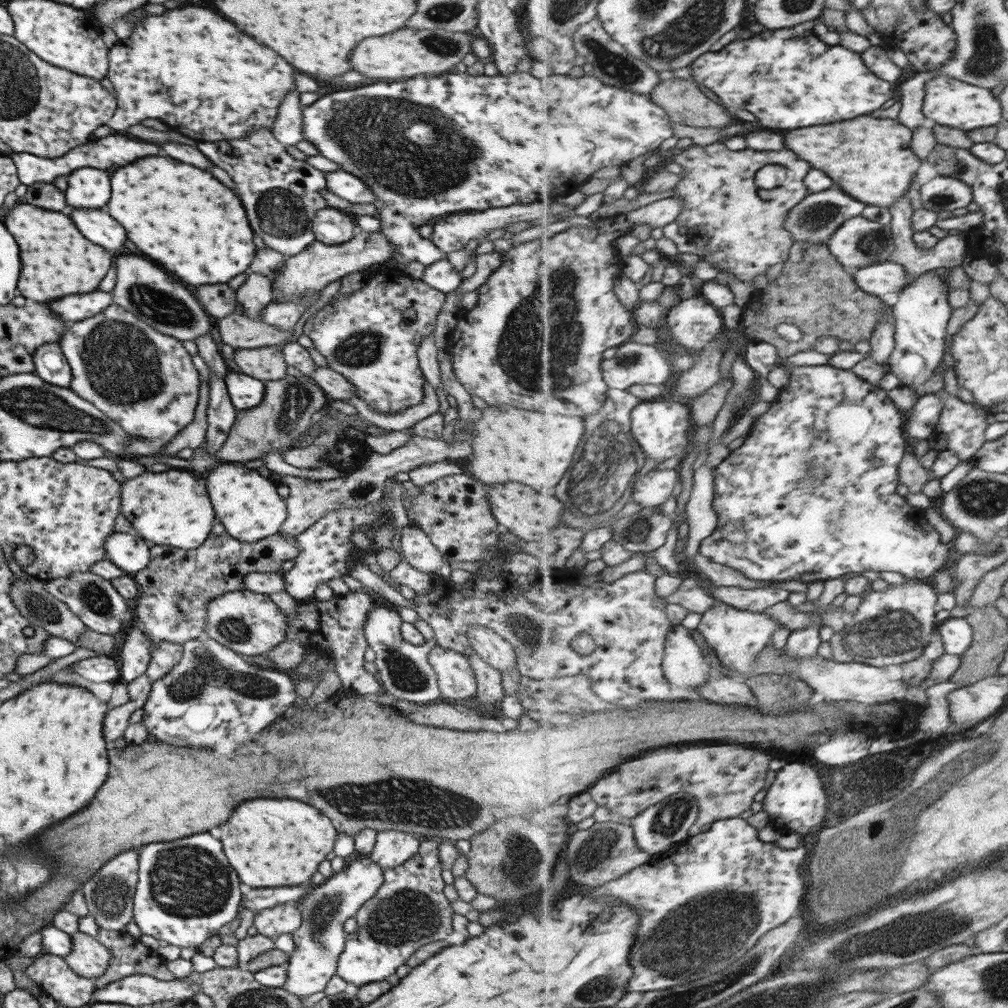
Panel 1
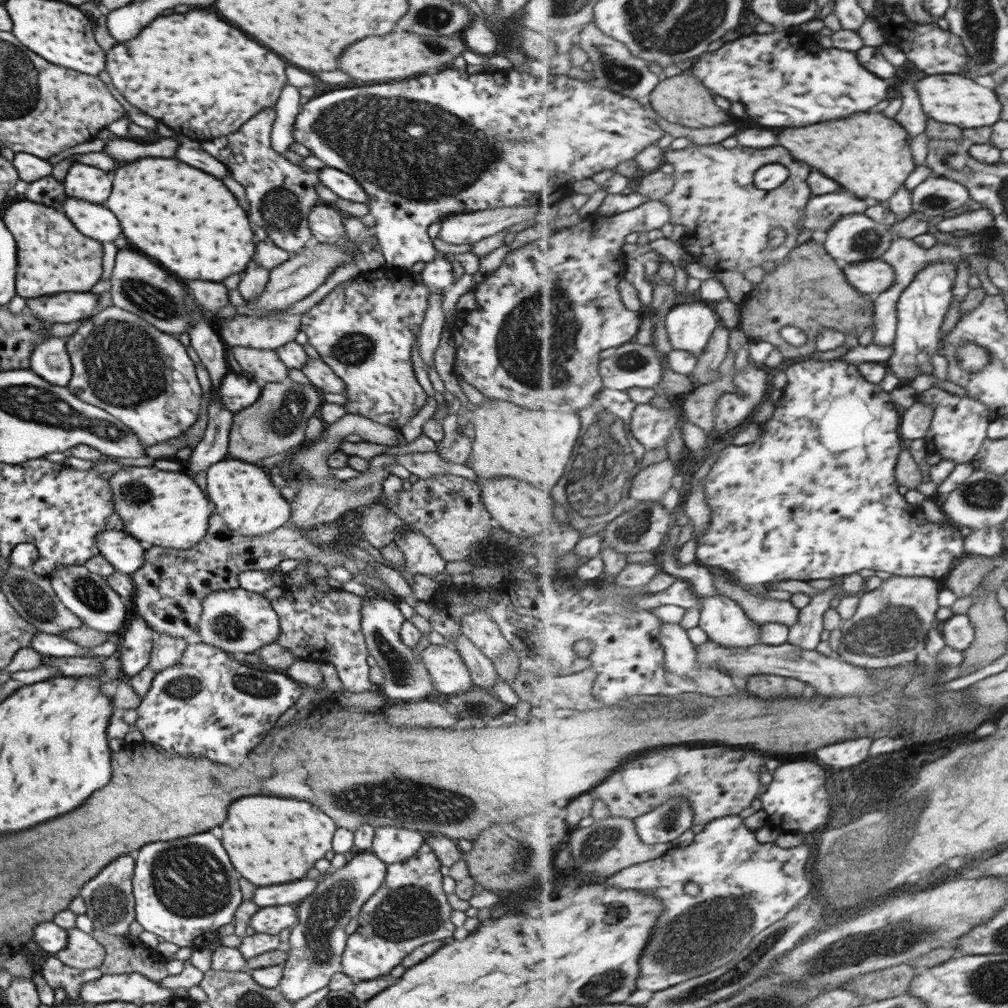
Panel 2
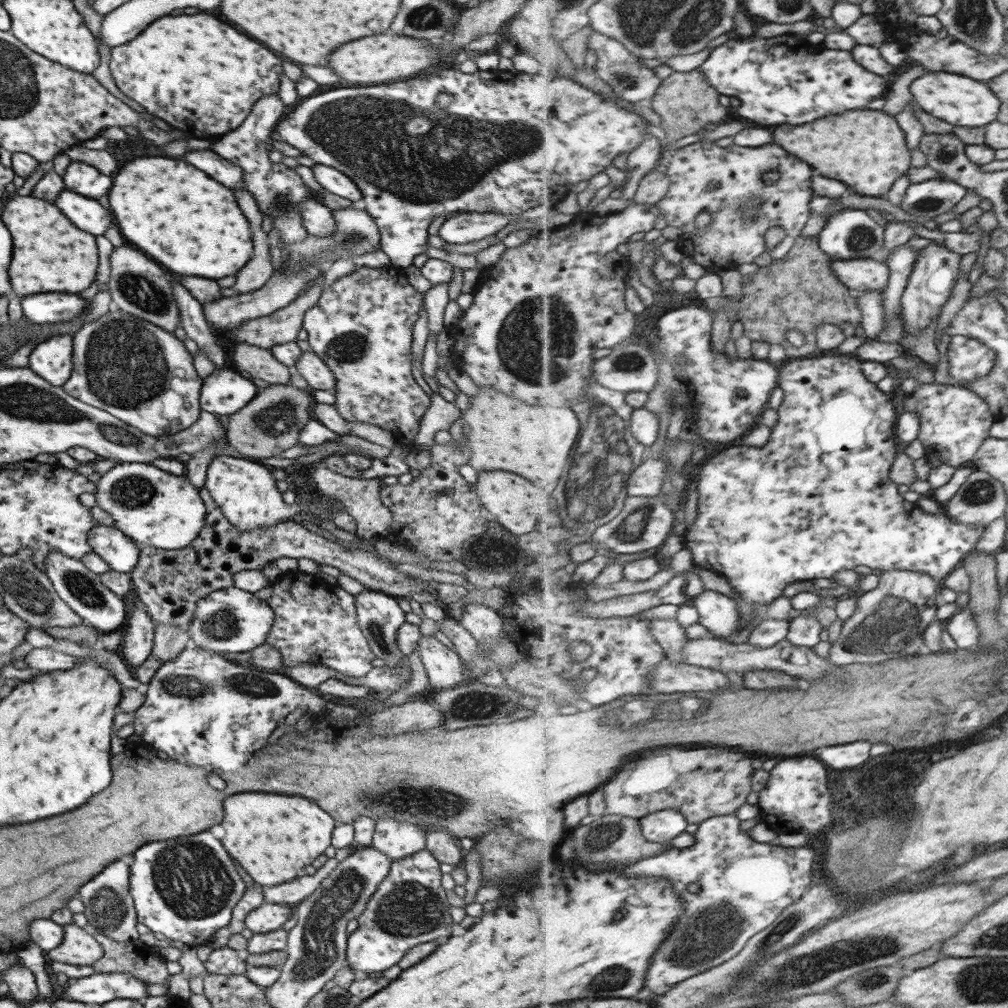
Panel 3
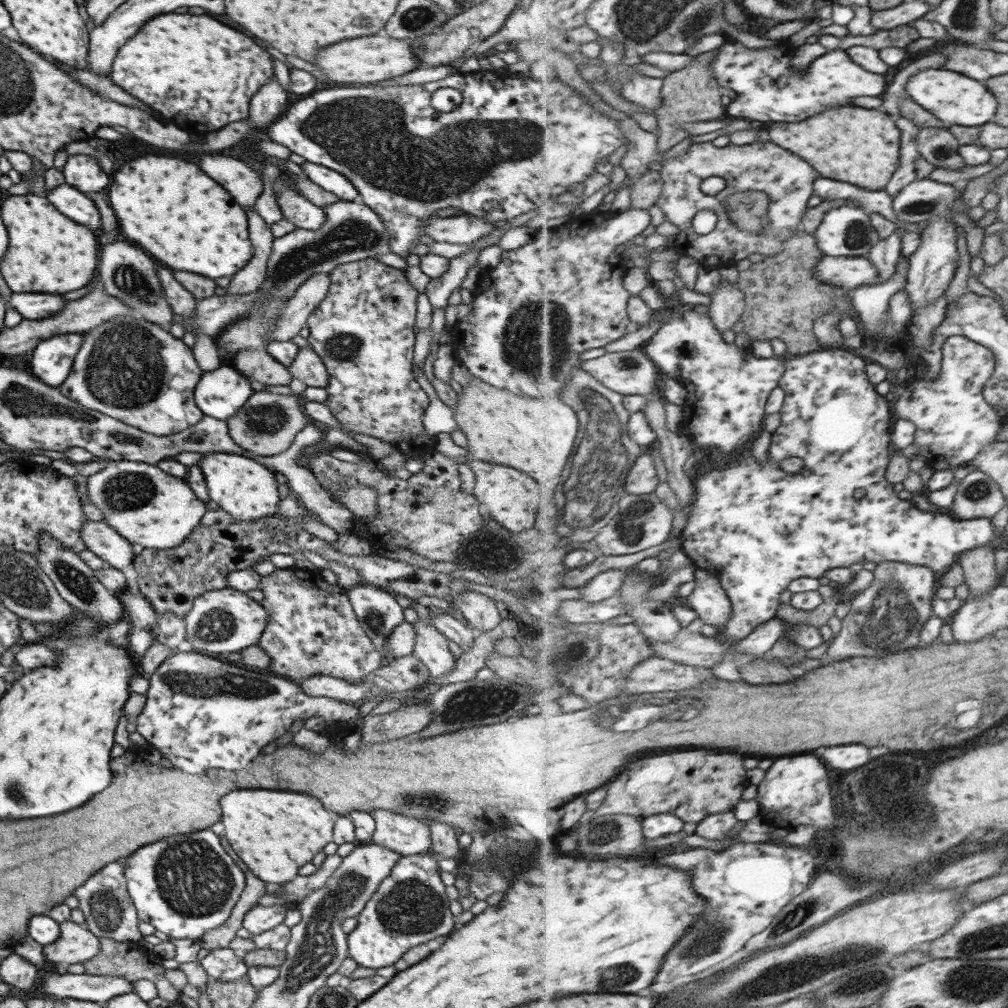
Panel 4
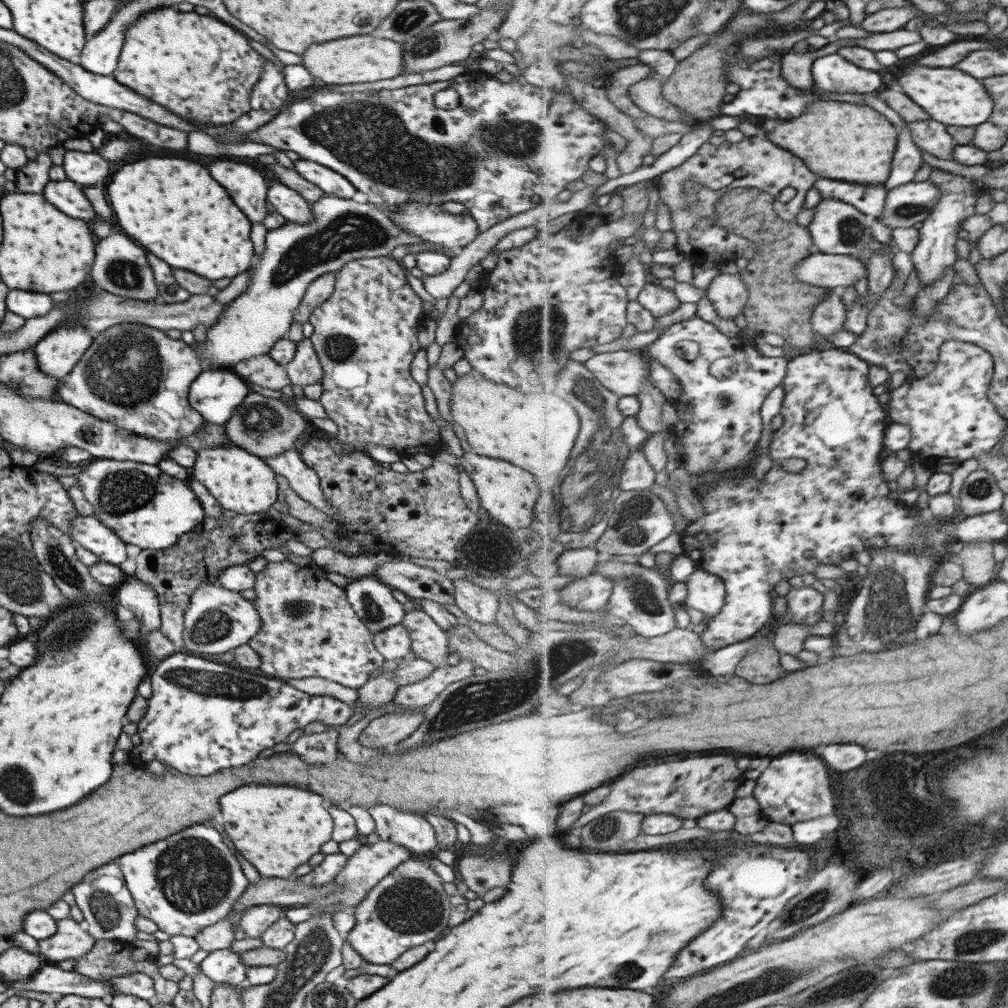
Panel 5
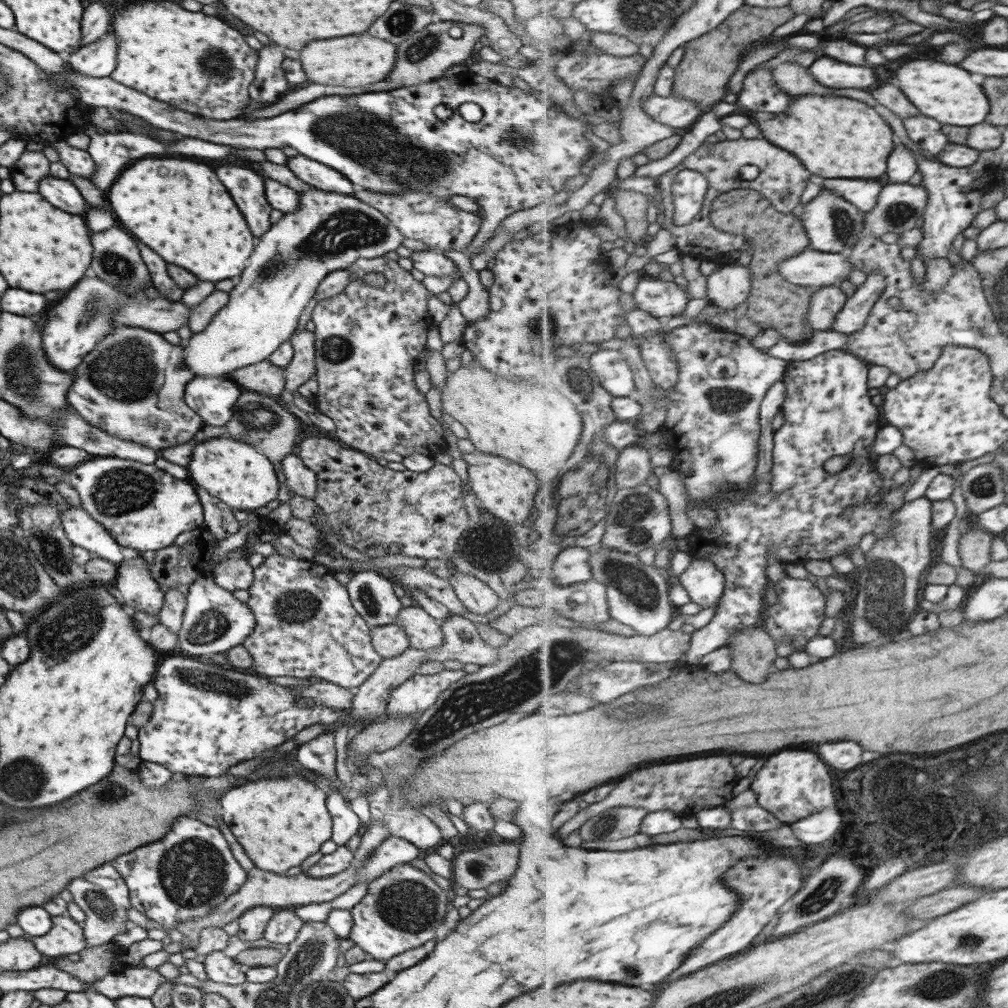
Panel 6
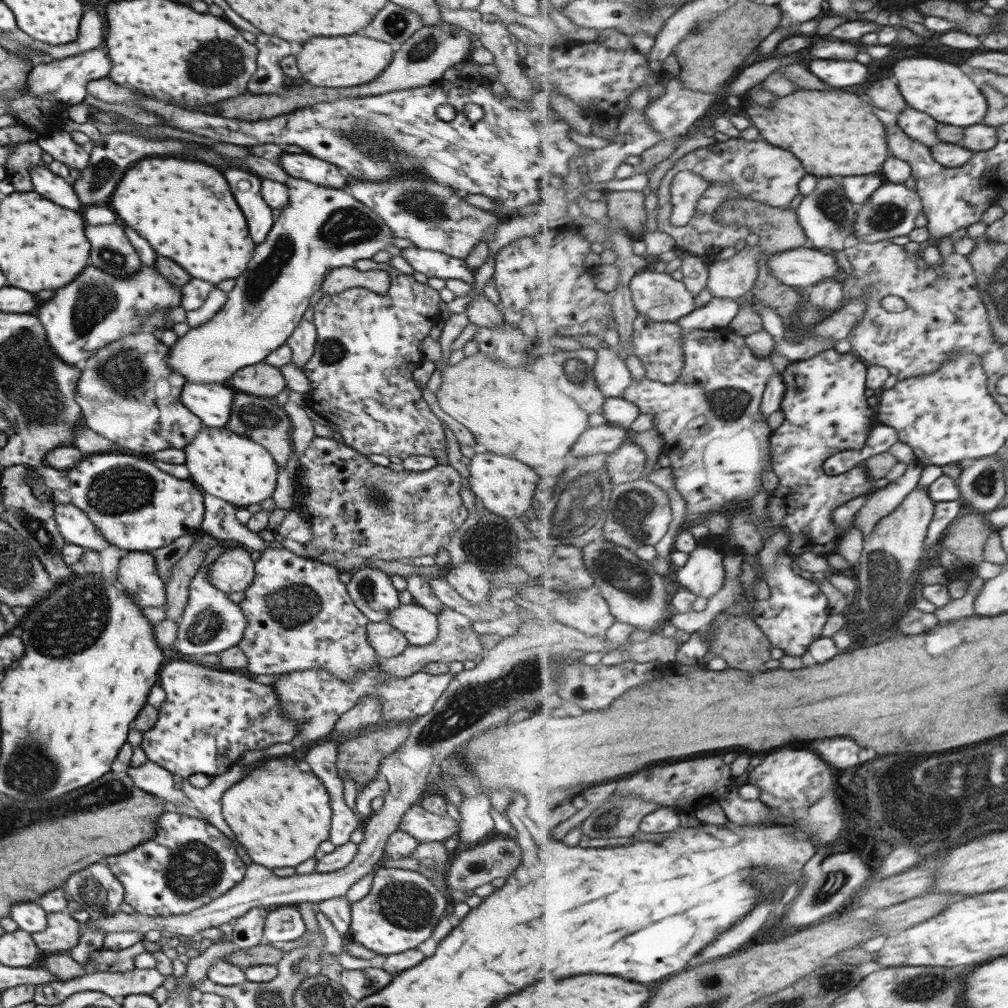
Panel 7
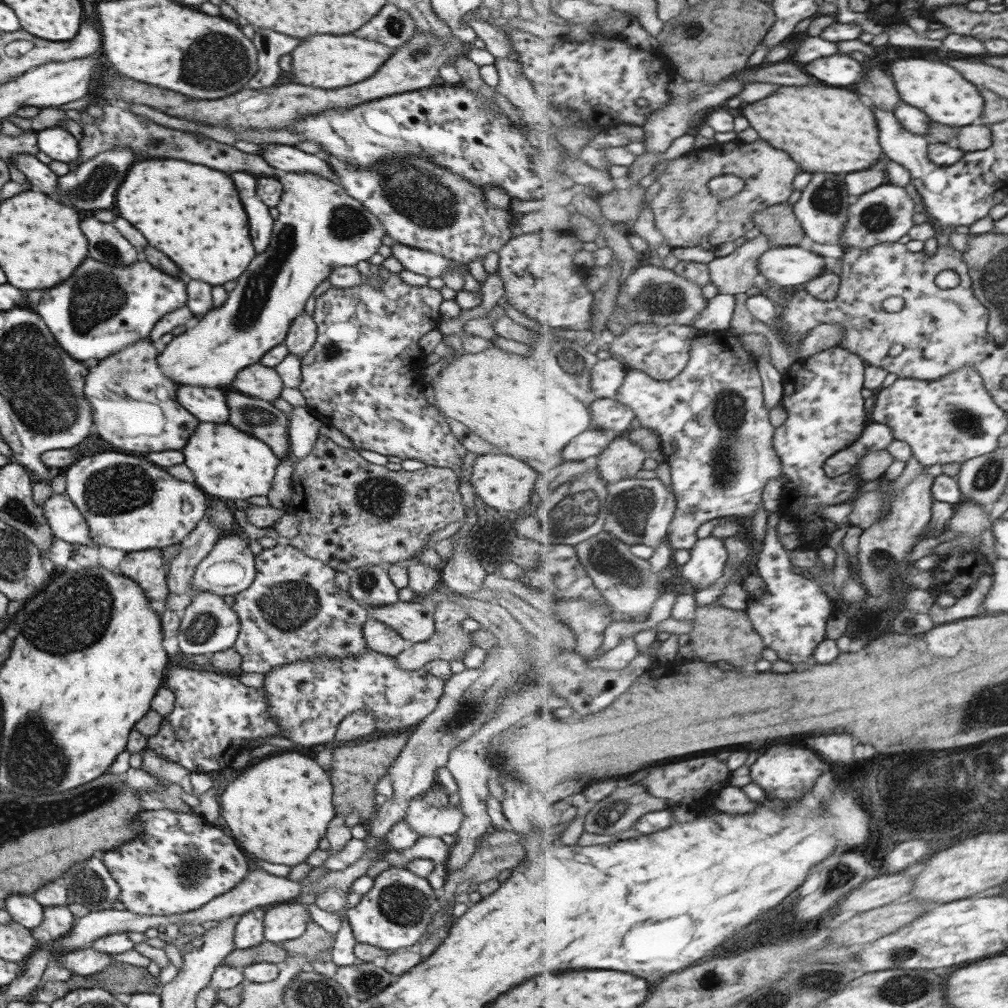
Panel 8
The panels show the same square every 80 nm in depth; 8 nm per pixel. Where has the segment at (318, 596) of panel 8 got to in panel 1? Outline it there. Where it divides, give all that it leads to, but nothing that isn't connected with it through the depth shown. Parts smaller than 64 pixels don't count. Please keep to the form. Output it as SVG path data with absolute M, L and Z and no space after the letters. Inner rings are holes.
M363 591L331 597L327 602L321 602L311 595L307 600L296 602L295 614L285 615L285 641L295 641L305 648L316 648L321 656L333 659L335 670L341 686L349 688L356 694L381 694L384 688L376 676L363 669L363 653L367 646L363 626L369 610L375 605Z

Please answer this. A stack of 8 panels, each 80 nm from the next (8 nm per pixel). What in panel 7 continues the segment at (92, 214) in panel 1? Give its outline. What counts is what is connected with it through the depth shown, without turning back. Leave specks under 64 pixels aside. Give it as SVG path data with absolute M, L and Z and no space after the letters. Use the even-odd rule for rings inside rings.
M45 165L31 167L28 172L32 192L37 192L37 194L63 208L78 210L81 204L77 195L73 193L68 180L55 176Z

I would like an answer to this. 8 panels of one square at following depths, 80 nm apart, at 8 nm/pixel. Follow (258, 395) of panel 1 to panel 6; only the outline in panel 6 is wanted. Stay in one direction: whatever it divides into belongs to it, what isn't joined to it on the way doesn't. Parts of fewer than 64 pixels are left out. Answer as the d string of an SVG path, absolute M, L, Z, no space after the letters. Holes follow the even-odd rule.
M193 377L185 384L184 403L196 412L207 426L221 426L231 418L232 406L243 388L225 378Z

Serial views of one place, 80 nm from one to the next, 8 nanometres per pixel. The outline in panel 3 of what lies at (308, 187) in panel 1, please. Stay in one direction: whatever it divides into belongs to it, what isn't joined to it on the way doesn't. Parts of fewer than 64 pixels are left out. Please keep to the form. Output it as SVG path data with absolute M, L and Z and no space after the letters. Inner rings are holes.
M278 93L258 98L250 110L237 129L221 135L209 148L219 158L225 158L242 168L244 190L253 196L262 218L264 214L272 218L272 229L277 229L280 244L293 244L293 241L300 241L307 236L301 224L298 206L303 201L313 198L313 192L303 184L293 168L281 162L273 165L269 163L274 127L283 118L284 106Z

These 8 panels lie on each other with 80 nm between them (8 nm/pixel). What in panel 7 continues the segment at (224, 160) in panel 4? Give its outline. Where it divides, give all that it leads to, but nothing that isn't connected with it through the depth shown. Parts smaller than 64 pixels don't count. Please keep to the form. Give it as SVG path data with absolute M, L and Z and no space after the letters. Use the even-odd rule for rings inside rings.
M233 168L223 170L223 176L229 184L229 190L233 192L237 206L241 208L247 220L247 230L249 230L251 240L255 244L261 244L273 224L271 208L265 204L259 193L261 179L241 170L233 170Z

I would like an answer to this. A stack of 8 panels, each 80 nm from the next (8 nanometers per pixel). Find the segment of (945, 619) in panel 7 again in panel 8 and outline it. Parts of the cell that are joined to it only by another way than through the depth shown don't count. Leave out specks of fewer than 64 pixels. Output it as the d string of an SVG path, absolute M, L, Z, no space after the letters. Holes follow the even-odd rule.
M989 575L981 576L977 579L977 586L971 590L971 594L957 598L957 604L953 604L949 608L941 608L939 604L934 602L927 614L933 618L933 622L942 625L959 621L968 617L976 617L984 614L983 601L985 596L989 594L993 583L993 578Z

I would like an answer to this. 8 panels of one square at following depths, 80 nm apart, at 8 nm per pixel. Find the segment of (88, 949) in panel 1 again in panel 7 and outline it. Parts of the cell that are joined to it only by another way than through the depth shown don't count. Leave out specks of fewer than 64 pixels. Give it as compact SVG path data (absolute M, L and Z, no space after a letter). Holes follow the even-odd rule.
M50 912L46 913L46 927L41 932L32 932L30 935L43 956L58 954L54 952L72 949L77 944L80 937L80 923L67 912Z

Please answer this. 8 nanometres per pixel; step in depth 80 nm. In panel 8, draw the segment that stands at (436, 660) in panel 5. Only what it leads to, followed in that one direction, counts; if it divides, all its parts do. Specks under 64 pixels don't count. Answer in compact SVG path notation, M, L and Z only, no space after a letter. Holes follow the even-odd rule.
M416 600L398 601L387 606L369 606L366 612L370 619L391 628L408 644L424 643L434 634L433 605L421 604Z

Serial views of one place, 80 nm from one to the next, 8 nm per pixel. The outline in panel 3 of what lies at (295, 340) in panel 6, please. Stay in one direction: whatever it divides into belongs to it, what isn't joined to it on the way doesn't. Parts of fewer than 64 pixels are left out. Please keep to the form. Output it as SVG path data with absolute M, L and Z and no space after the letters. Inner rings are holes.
M313 351L302 352L292 369L307 382L310 390L332 391L335 388L332 372Z

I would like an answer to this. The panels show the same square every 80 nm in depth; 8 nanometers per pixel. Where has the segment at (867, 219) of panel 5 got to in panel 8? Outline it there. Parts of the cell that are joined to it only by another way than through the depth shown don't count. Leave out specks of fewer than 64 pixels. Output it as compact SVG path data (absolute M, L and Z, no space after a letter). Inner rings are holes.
M817 172L817 174L813 174L811 184L805 188L800 199L794 204L796 217L800 220L807 236L814 242L839 244L840 236L846 227L851 202L846 178L845 173L827 174L827 172Z

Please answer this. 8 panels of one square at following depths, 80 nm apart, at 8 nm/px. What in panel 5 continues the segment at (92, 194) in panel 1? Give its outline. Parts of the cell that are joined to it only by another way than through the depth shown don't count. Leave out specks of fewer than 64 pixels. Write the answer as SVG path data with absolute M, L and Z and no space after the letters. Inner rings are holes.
M97 128L86 139L91 144L91 153L67 150L63 154L61 164L67 180L79 185L81 189L87 187L87 184L89 186L99 184L107 176L107 163L97 155L97 148L101 146L102 140L104 140L103 131Z

